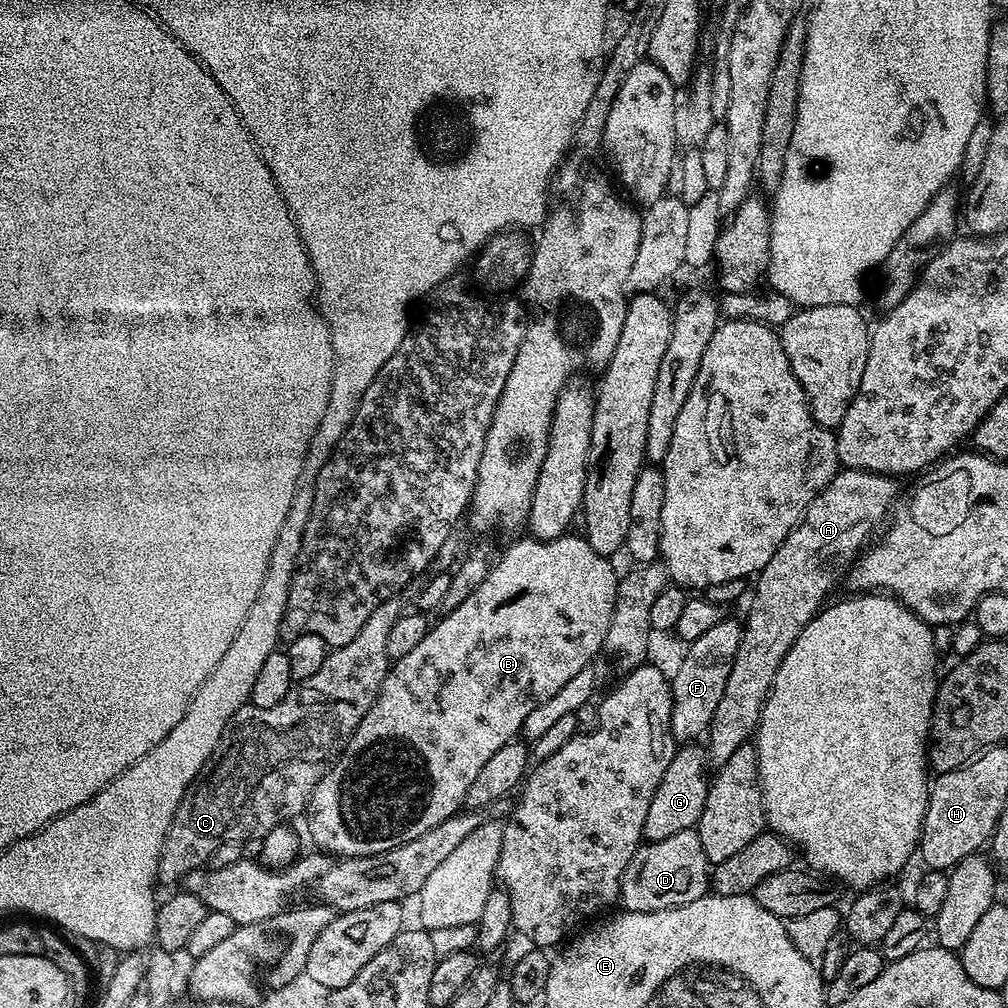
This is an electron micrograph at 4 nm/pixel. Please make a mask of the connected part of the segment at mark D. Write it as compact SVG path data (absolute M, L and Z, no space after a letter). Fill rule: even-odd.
M691 828L682 830L682 834L673 834L670 838L650 840L641 843L636 853L630 858L626 870L620 876L620 895L618 897L625 912L653 912L654 910L670 910L682 906L686 902L694 902L702 898L710 888L710 865L706 858L706 850L702 850L702 838Z

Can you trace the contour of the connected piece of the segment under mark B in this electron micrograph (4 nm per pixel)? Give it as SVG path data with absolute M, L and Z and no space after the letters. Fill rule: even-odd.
M565 534L553 540L527 538L528 540L514 541L501 556L499 553L482 586L478 586L478 590L474 590L474 594L470 594L470 598L466 598L466 602L462 602L456 610L440 616L437 624L435 622L429 627L418 646L389 667L388 677L382 682L378 698L370 706L366 718L358 722L354 734L340 749L308 799L308 836L316 843L315 847L319 851L332 858L378 854L394 846L402 846L418 838L418 834L426 834L426 830L438 826L438 822L446 822L446 818L457 815L464 808L466 790L470 790L482 766L490 762L490 754L494 754L494 750L502 746L513 743L521 735L526 717L541 702L546 702L546 698L558 694L558 690L562 690L562 686L566 686L566 682L570 682L570 678L574 678L578 670L589 667L599 657L596 655L604 648L604 639L610 630L610 618L614 614L618 572L612 569L613 561L598 554L583 535L572 535Z

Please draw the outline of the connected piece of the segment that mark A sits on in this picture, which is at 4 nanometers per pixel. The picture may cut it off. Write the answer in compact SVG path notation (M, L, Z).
M853 468L837 471L836 477L808 503L800 523L784 539L782 546L774 550L774 558L770 558L755 577L756 589L750 592L752 605L748 608L748 617L742 620L740 649L706 733L709 765L724 764L734 750L755 737L768 692L778 674L778 666L782 666L782 658L786 658L805 624L810 623L829 599L828 591L839 580L841 583L857 556L869 547L876 527L889 519L898 500L896 484L893 477L877 472Z

